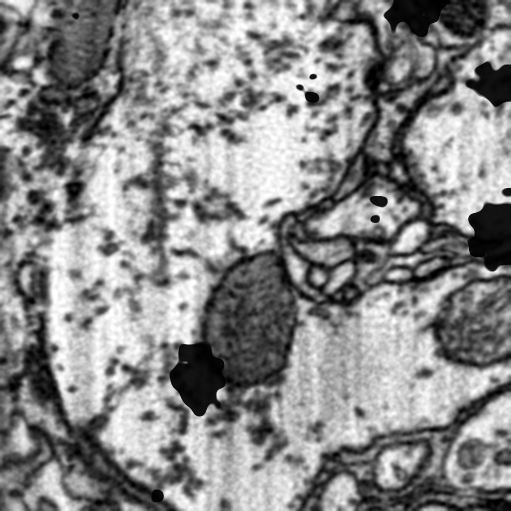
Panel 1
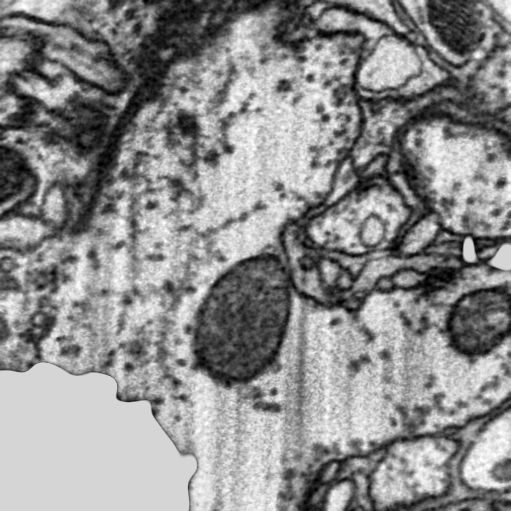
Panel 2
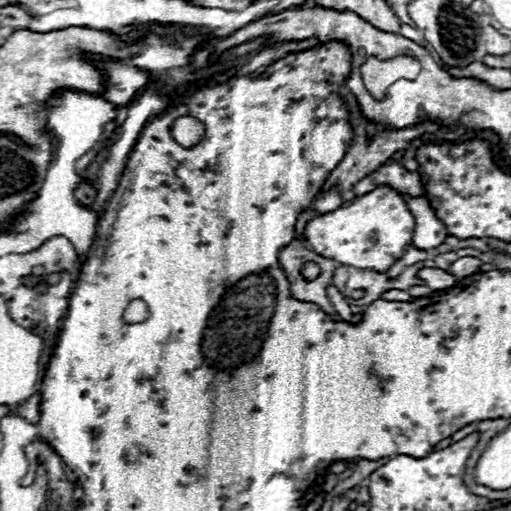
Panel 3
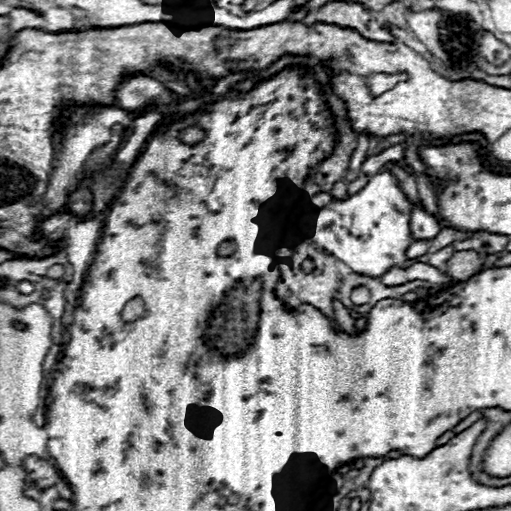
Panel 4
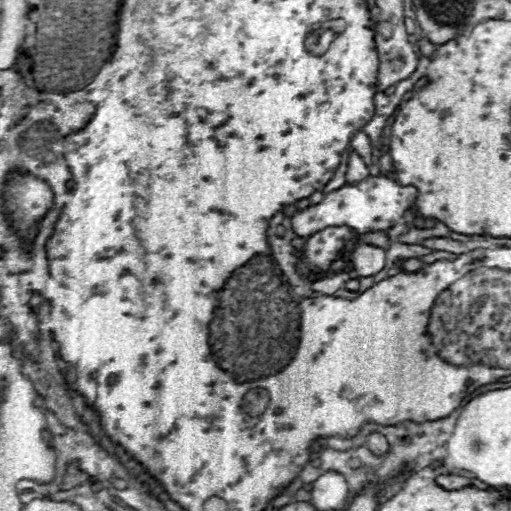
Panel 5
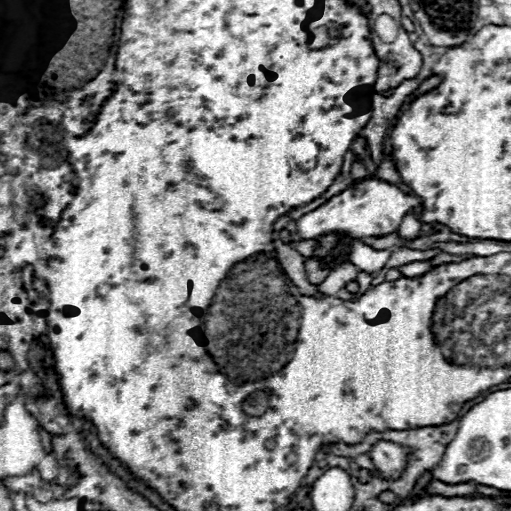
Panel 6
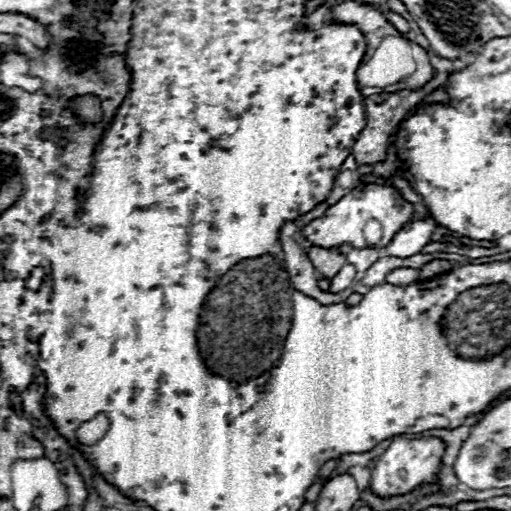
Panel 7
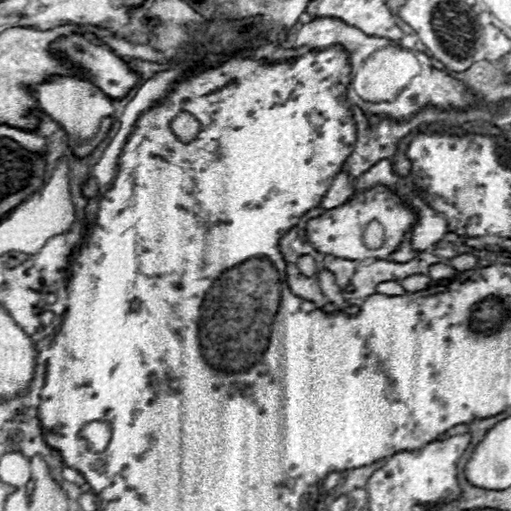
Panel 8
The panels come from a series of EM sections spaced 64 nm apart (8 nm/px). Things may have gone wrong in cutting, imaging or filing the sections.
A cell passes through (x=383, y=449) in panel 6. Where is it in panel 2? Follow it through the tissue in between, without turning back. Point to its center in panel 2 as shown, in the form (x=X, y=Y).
(x=412, y=470)

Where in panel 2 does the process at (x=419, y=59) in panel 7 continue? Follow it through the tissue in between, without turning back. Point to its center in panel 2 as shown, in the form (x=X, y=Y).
(x=431, y=78)

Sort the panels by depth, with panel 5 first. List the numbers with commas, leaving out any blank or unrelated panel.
5, 6, 1, 7, 2, 8, 3, 4

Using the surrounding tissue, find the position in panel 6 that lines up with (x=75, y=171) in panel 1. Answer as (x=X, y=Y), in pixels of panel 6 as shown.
(x=78, y=175)

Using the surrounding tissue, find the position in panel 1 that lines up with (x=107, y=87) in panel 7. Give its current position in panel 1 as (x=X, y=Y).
(x=105, y=86)

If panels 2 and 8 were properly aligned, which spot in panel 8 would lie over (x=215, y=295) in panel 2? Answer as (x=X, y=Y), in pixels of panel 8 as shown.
(x=214, y=288)

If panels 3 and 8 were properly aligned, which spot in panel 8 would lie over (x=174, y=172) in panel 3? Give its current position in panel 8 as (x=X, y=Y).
(x=170, y=169)

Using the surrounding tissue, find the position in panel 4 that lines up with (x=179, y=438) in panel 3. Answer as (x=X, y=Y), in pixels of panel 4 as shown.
(x=188, y=448)

